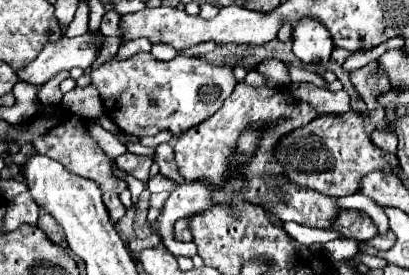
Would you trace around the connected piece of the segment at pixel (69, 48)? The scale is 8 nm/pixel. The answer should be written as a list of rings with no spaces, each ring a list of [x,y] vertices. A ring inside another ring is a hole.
[[[87,32],[77,38],[61,36],[55,42],[49,42],[39,56],[27,66],[27,70],[17,72],[23,82],[45,84],[53,76],[71,68],[89,68],[103,48],[105,36],[101,32]],[[101,38],[101,42],[99,42]]]

